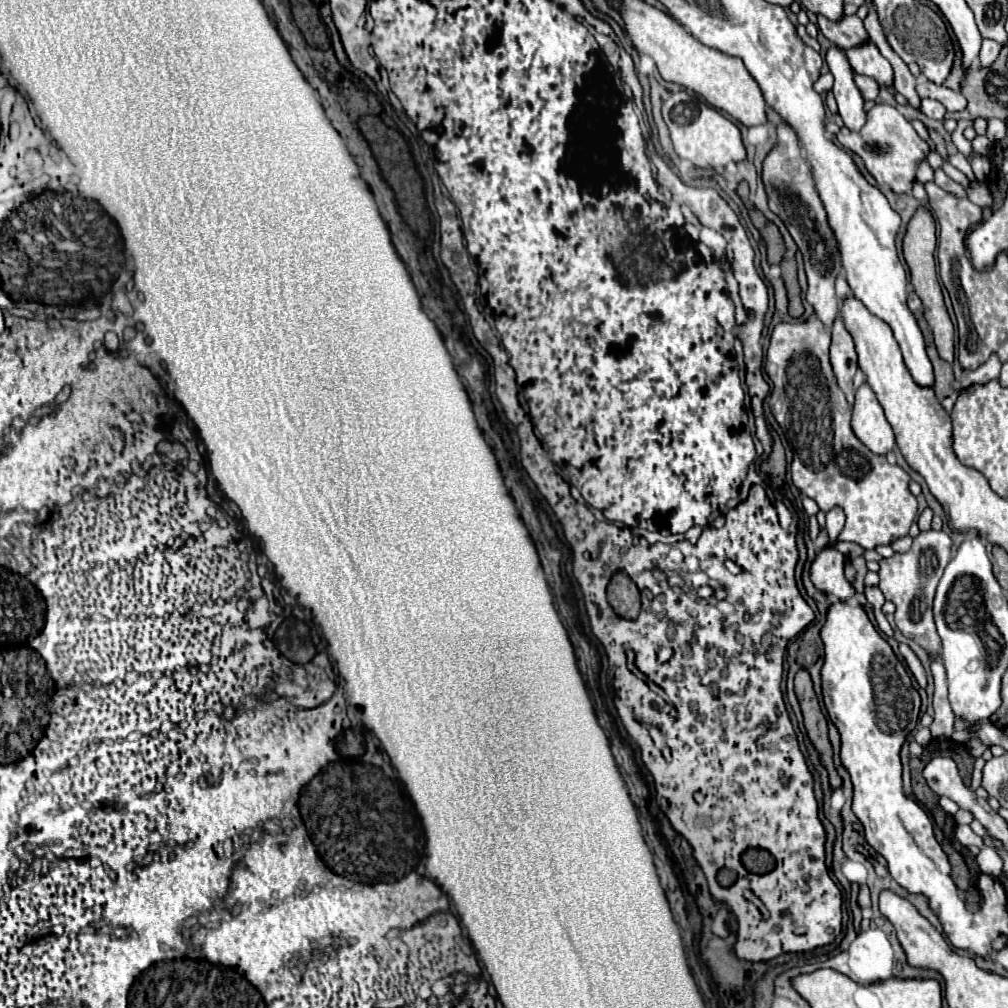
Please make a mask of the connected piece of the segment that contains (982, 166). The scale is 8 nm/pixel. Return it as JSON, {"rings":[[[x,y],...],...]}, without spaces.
{"rings":[[[973,156],[971,166],[973,166],[973,172],[975,172],[977,180],[985,180],[985,178],[987,178],[987,174],[991,172],[991,168],[993,168],[987,156]]]}

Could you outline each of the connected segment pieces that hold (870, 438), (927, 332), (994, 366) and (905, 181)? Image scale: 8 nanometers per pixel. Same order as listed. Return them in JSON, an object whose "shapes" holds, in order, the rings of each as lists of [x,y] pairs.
{"shapes":[[[[863,384],[855,394],[851,426],[855,436],[875,454],[887,454],[895,446],[893,430],[869,384]]],[[[923,310],[915,312],[915,318],[917,318],[919,328],[921,328],[923,336],[925,336],[927,354],[929,354],[931,364],[933,364],[933,368],[935,368],[935,388],[933,388],[933,390],[935,390],[937,398],[943,400],[943,398],[947,398],[947,396],[953,392],[953,380],[955,380],[955,376],[953,376],[953,370],[951,370],[951,364],[939,358],[939,354],[937,354],[937,350],[935,350],[935,344],[933,344],[933,334],[931,334],[931,328],[927,326],[927,322],[925,322]]],[[[993,354],[983,366],[979,366],[977,370],[973,372],[963,372],[963,378],[961,378],[961,386],[957,386],[957,392],[963,392],[975,384],[987,384],[991,380],[997,380],[999,378],[999,370],[1001,370],[1001,362],[999,358]]],[[[875,104],[867,112],[867,124],[859,132],[851,132],[849,128],[841,128],[837,134],[837,140],[847,148],[859,154],[871,172],[871,176],[877,180],[877,184],[887,184],[895,194],[909,194],[915,184],[917,166],[927,160],[931,148],[929,144],[915,132],[911,122],[903,118],[897,108],[887,104]]]]}

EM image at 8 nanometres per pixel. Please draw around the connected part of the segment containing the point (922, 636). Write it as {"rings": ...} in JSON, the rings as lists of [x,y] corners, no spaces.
{"rings":[[[935,530],[921,532],[913,540],[913,546],[907,554],[895,554],[893,558],[881,560],[879,590],[883,592],[885,600],[891,600],[897,606],[895,624],[905,638],[915,640],[929,656],[941,654],[941,638],[933,622],[931,604],[937,582],[949,560],[951,560],[951,538],[945,532],[935,532]]]}

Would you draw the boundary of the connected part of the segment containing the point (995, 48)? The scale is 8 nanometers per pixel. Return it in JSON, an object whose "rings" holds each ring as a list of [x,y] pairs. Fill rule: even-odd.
{"rings":[[[983,40],[983,46],[981,46],[981,66],[991,68],[993,62],[999,58],[999,52],[1001,52],[1001,46],[997,42]]]}

